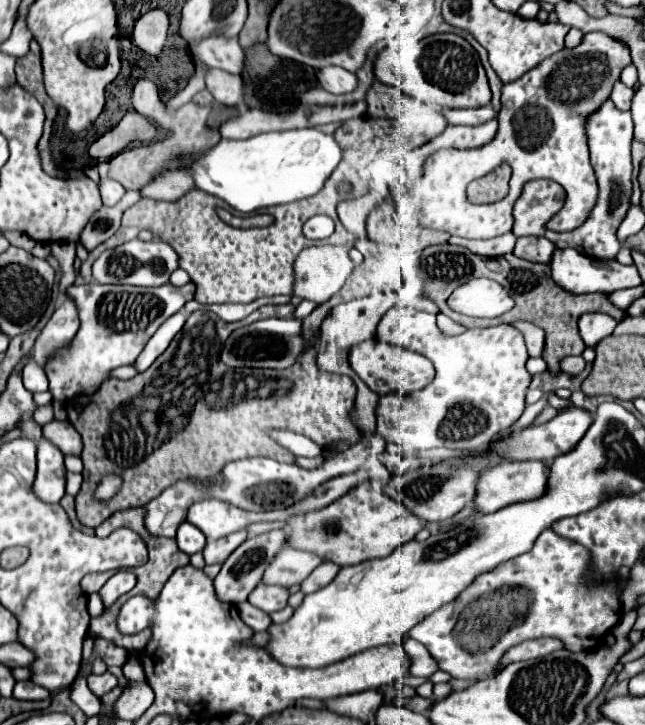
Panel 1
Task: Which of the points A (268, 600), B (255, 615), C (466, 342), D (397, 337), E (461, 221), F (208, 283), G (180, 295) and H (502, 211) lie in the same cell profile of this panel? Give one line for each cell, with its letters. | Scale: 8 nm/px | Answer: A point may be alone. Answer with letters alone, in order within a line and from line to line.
A
B
C D
E H
F
G

